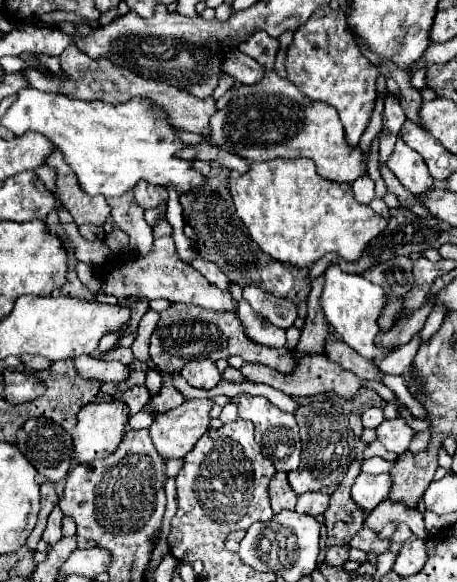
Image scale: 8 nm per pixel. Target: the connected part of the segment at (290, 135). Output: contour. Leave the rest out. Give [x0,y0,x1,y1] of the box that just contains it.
[211,31,367,183]

